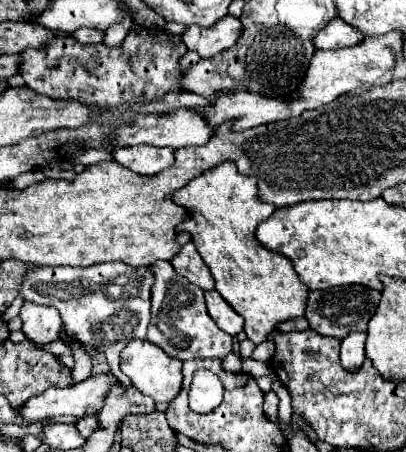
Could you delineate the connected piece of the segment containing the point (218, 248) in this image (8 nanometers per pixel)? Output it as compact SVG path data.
M224 162L172 194L174 202L190 212L190 218L178 224L178 230L192 236L196 250L216 280L216 290L246 320L244 332L248 338L260 344L268 340L268 334L276 330L280 322L304 316L310 292L308 286L296 278L296 270L292 270L288 258L260 246L256 240L256 226L275 210L273 205L258 200L256 180L238 174L220 178L220 170L236 170L236 166Z

